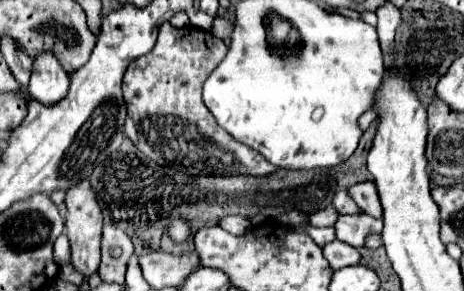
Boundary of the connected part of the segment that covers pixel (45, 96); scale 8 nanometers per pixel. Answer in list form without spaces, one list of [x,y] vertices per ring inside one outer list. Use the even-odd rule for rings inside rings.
[[[42,53],[34,61],[32,77],[28,83],[28,93],[42,105],[56,105],[68,93],[70,79],[60,67],[60,61],[52,53]]]

